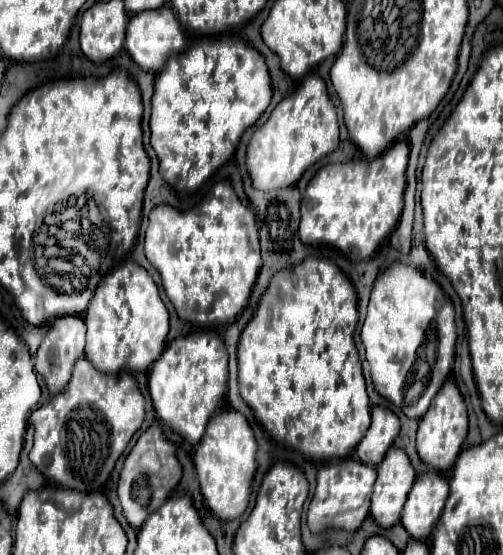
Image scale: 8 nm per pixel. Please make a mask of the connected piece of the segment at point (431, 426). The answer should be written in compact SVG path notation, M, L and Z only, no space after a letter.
M448 380L442 388L440 394L436 394L432 406L428 408L428 414L424 414L424 418L420 418L420 426L418 426L418 438L416 438L416 448L420 458L434 470L440 472L448 472L458 454L462 452L464 440L468 434L468 410L466 410L466 402L456 386L454 380Z

